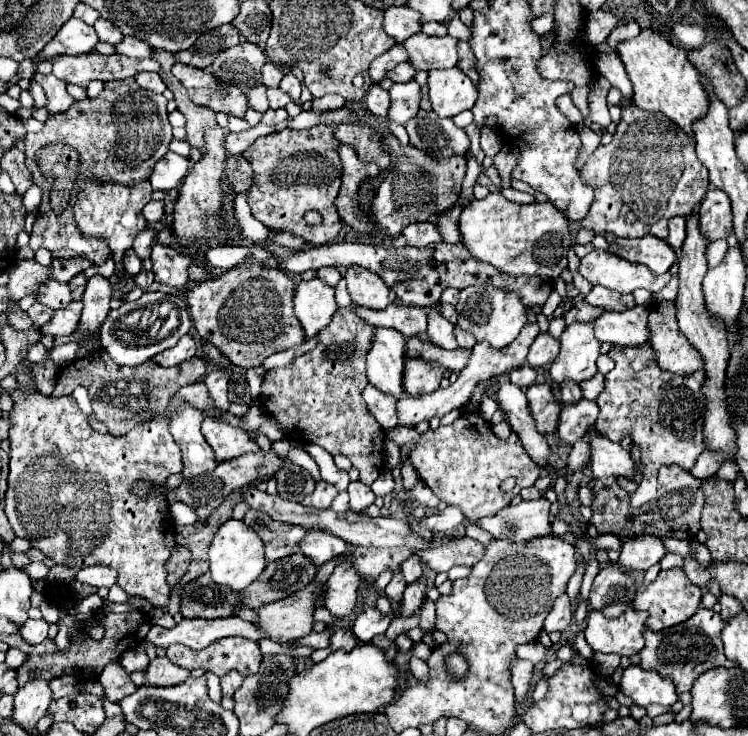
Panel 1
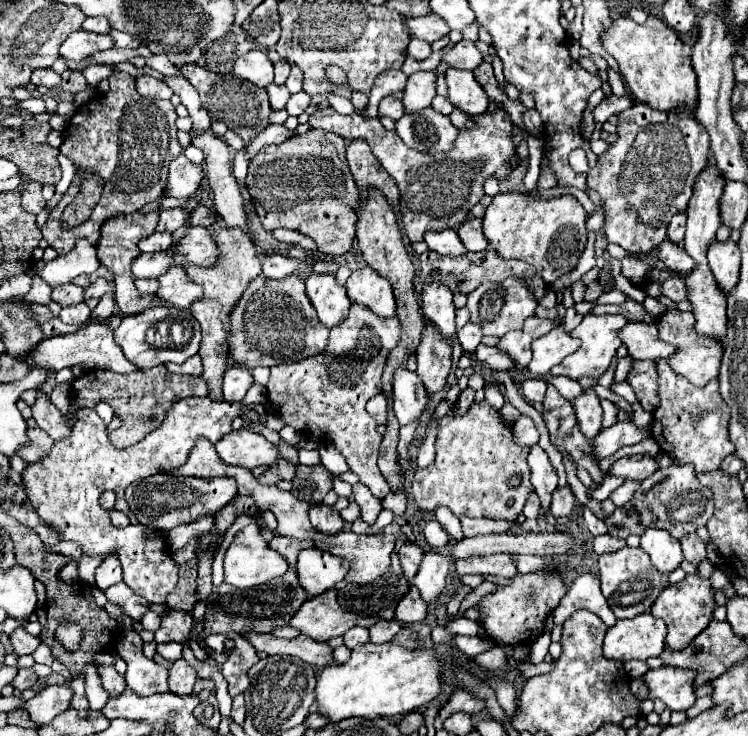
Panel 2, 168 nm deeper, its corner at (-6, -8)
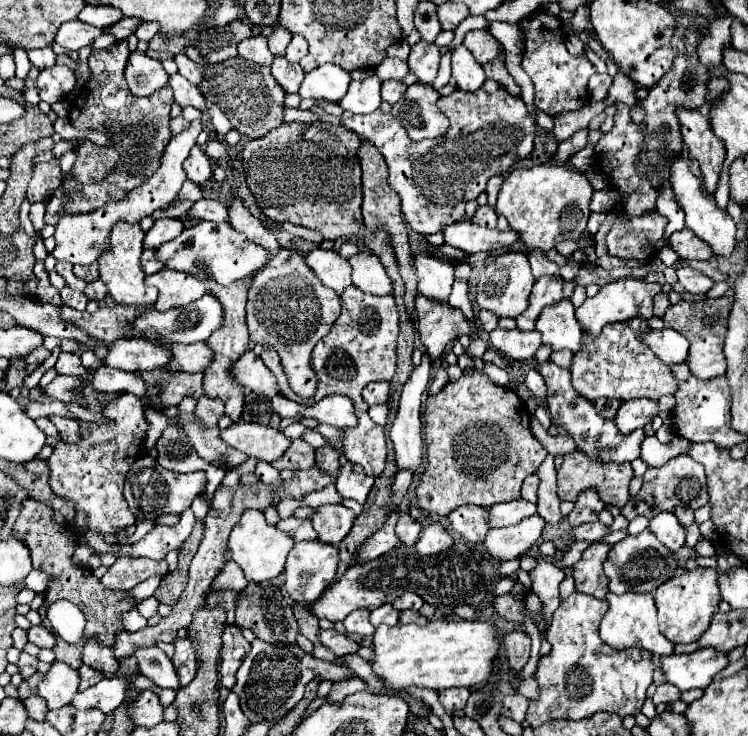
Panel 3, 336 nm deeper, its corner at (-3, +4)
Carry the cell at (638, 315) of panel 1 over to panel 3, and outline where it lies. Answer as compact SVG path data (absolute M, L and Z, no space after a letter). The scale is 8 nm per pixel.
M649 328L647 332L641 334L641 342L647 344L665 364L681 364L687 360L689 342L673 328L661 328L661 330Z

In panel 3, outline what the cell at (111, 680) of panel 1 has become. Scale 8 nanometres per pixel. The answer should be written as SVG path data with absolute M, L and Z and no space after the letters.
M89 640L85 644L83 662L87 666L91 666L93 670L101 672L105 678L113 678L115 672L117 672L117 668L119 668L117 658L113 656L113 648L105 648L99 642L95 642L95 640Z

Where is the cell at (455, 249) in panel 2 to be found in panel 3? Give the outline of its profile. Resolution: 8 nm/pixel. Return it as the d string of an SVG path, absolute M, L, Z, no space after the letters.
M461 220L459 224L449 224L443 230L443 240L449 246L457 246L465 250L467 254L481 252L481 250L499 250L499 248L511 248L515 246L517 234L507 230L507 232L497 232L489 228L481 228L471 224L469 220Z

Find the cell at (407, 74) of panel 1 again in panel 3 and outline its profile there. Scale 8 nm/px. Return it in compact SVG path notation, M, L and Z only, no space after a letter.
M385 58L377 68L375 68L375 76L385 82L385 80L403 80L405 74L409 72L407 64L403 60L397 58Z

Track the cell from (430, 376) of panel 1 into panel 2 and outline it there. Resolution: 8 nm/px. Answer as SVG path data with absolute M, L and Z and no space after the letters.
M426 324L420 346L416 350L418 376L424 380L428 394L436 394L446 384L446 376L452 366L452 346L434 324Z

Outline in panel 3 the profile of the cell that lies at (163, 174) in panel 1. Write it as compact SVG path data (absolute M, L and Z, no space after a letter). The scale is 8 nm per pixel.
M195 146L191 152L189 152L189 156L185 158L185 162L183 162L183 168L185 168L185 174L187 174L187 178L191 180L191 182L195 182L195 184L201 184L201 182L207 182L209 178L211 178L211 160L209 160L209 156L199 148L199 146Z

